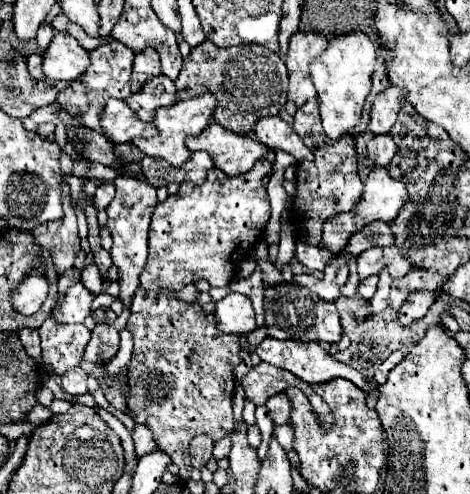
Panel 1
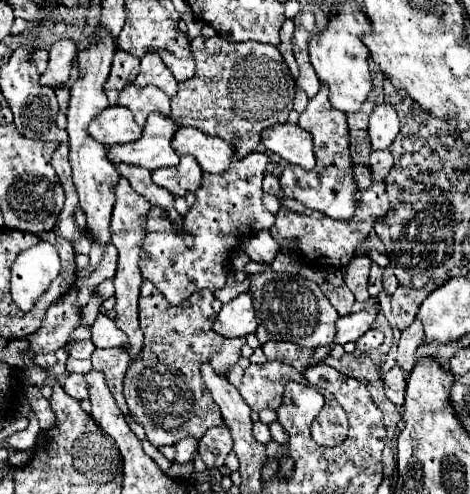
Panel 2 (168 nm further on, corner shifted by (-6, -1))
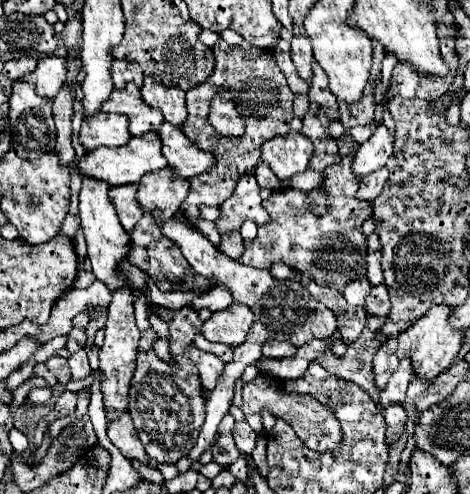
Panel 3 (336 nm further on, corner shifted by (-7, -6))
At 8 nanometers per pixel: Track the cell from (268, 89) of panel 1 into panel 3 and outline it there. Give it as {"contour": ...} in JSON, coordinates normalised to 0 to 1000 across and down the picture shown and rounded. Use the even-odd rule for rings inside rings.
{"contour":[[[464,83],[451,97],[453,113],[457,113],[457,142],[440,166],[432,166],[398,186],[398,227],[402,231],[398,231],[398,243],[389,247],[389,267],[406,283],[415,283],[423,291],[423,300],[457,308],[462,328],[436,352],[406,360],[402,397],[389,405],[389,413],[377,429],[377,437],[398,453],[411,453],[411,445],[423,441],[423,421],[419,421],[423,413],[466,417],[491,397],[504,364],[521,348],[534,348],[547,336],[547,328],[555,320],[555,296],[564,283],[594,275],[594,271],[611,271],[619,263],[615,247],[619,247],[619,219],[623,219],[628,190],[615,182],[602,146],[585,130],[581,109],[564,105],[560,97],[543,97],[526,85],[498,95],[479,83]],[[474,182],[496,190],[500,215],[509,219],[509,231],[521,243],[517,275],[500,275],[500,279],[466,275],[449,259],[449,247],[440,243],[449,202]]]}

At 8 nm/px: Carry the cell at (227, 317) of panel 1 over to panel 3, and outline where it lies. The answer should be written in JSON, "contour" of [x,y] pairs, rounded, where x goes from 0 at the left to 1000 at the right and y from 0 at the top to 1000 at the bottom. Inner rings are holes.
{"contour":[[[491,615],[479,628],[453,632],[453,640],[432,656],[432,680],[445,692],[470,692],[483,700],[517,696],[526,672],[538,656],[534,623],[517,615]]]}

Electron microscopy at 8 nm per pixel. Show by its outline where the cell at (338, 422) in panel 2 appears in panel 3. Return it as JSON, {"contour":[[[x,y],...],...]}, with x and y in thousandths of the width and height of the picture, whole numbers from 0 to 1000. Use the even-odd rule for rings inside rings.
{"contour":[[[551,757],[543,769],[526,773],[517,781],[517,826],[526,854],[534,866],[555,879],[560,874],[560,854],[555,854],[555,830],[572,830],[585,846],[602,846],[611,858],[623,862],[628,879],[653,899],[653,907],[674,911],[674,915],[700,915],[721,903],[726,891],[726,858],[713,850],[713,838],[700,834],[700,826],[687,826],[687,818],[670,814],[662,798],[632,798],[606,785],[602,769],[572,761],[572,757]]]}

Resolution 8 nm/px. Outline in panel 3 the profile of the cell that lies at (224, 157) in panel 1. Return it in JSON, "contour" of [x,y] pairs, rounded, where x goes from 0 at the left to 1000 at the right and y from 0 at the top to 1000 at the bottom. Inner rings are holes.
{"contour":[[[347,247],[347,255],[334,263],[347,287],[347,316],[360,328],[360,340],[372,356],[406,360],[440,348],[457,332],[457,312],[428,304],[398,271],[364,255],[360,247]]]}

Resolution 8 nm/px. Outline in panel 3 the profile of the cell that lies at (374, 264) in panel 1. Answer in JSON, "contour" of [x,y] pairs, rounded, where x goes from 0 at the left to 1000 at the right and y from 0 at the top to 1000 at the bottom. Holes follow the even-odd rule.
{"contour":[[[764,563],[755,571],[738,571],[734,587],[730,587],[730,599],[743,615],[751,619],[772,619],[777,615],[777,603],[785,599],[789,591],[789,575],[781,563]]]}

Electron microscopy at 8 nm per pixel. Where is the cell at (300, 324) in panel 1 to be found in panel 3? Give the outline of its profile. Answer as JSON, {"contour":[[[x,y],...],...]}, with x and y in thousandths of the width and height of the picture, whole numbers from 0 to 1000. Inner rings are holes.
{"contour":[[[326,437],[338,466],[347,466],[347,478],[355,478],[360,486],[368,486],[389,518],[398,522],[398,530],[411,538],[415,551],[423,551],[428,559],[453,563],[462,575],[483,575],[496,591],[496,607],[504,615],[521,615],[538,628],[543,648],[534,660],[534,672],[526,680],[526,688],[509,700],[500,700],[496,709],[496,733],[479,737],[479,753],[466,765],[462,785],[440,802],[440,846],[436,858],[428,862],[423,887],[415,907],[398,919],[402,931],[419,935],[423,923],[449,903],[457,879],[462,879],[462,862],[470,854],[470,846],[487,834],[491,810],[496,810],[496,781],[500,769],[513,765],[517,749],[526,737],[547,733],[560,717],[555,717],[555,700],[564,688],[615,688],[623,692],[632,704],[670,688],[670,684],[700,684],[713,664],[717,664],[717,640],[683,611],[674,611],[670,603],[662,603],[657,587],[628,567],[589,567],[577,559],[572,547],[547,547],[534,538],[513,534],[509,526],[496,526],[479,514],[470,514],[428,470],[419,470],[415,462],[398,462],[398,453],[381,453],[381,445],[364,441],[364,445],[338,445],[338,437]]]}

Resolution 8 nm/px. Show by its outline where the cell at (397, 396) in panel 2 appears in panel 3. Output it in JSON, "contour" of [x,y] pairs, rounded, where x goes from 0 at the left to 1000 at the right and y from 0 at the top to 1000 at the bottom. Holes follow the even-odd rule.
{"contour":[[[832,818],[832,826],[815,830],[815,842],[823,854],[823,899],[832,899],[853,883],[853,874],[862,874],[866,838],[853,818]]]}

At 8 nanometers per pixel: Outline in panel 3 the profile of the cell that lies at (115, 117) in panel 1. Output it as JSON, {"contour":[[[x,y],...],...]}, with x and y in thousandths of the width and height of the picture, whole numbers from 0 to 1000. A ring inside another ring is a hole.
{"contour":[[[211,227],[206,235],[189,235],[185,243],[177,243],[168,267],[168,291],[189,304],[211,296],[262,296],[274,279],[279,271],[270,235],[223,227]]]}

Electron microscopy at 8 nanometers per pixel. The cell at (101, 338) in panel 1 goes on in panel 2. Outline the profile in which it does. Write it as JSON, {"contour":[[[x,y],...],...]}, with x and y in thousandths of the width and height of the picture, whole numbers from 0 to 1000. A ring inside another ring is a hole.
{"contour":[[[243,702],[243,706],[204,706],[196,715],[196,739],[200,739],[204,751],[221,755],[226,779],[230,779],[230,787],[234,787],[234,796],[238,796],[251,828],[268,844],[272,840],[272,820],[268,820],[264,800],[260,800],[260,771],[264,771],[268,747],[277,743],[268,711],[260,711],[255,702]]]}

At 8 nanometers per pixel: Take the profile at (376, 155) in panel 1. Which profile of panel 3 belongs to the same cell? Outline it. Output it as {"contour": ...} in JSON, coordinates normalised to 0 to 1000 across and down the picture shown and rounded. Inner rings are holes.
{"contour":[[[819,336],[798,344],[798,348],[789,348],[789,352],[781,352],[777,360],[768,360],[768,377],[760,385],[760,401],[794,409],[811,393],[823,360],[828,360],[828,344]]]}

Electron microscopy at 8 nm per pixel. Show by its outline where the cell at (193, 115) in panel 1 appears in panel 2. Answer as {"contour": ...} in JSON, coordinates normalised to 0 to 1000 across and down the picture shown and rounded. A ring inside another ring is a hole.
{"contour":[[[328,229],[311,241],[311,253],[302,257],[302,277],[294,285],[264,294],[234,294],[226,318],[243,334],[268,330],[319,346],[345,338],[370,338],[379,334],[383,322],[383,314],[370,310],[370,302],[362,298],[370,261],[379,261],[379,253],[362,237]]]}

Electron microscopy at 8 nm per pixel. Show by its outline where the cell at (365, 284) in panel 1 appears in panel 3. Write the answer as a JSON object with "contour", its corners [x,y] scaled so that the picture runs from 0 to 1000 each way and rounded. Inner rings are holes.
{"contour":[[[794,470],[781,482],[781,567],[789,571],[789,579],[802,579],[815,571],[815,547],[811,547],[811,498],[802,486],[802,474]]]}

